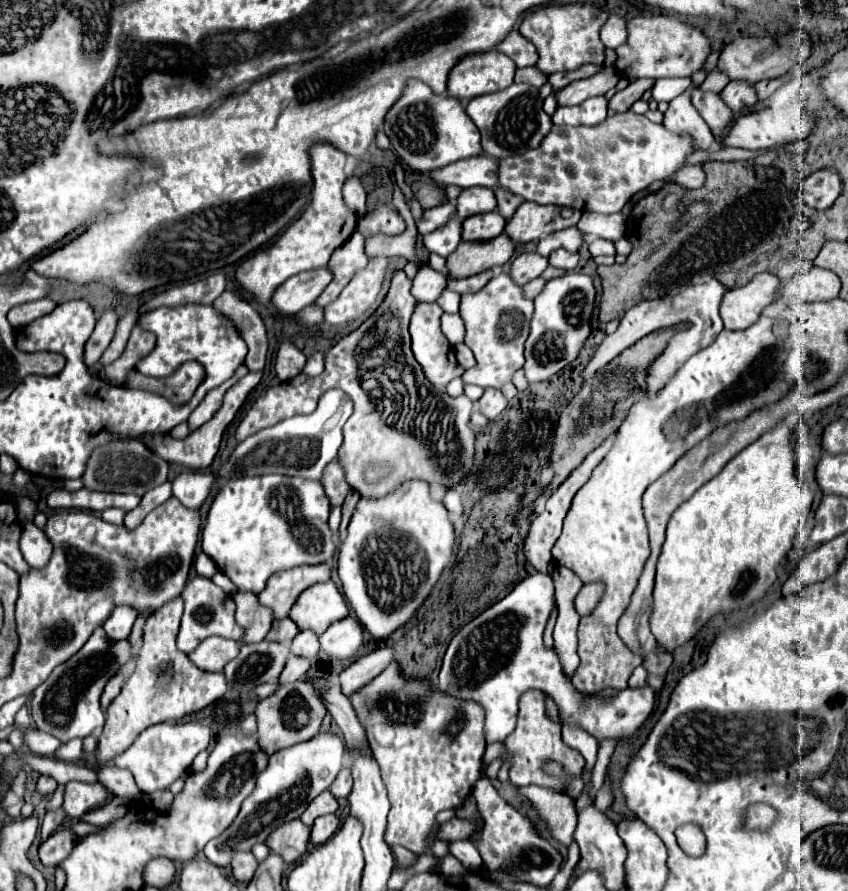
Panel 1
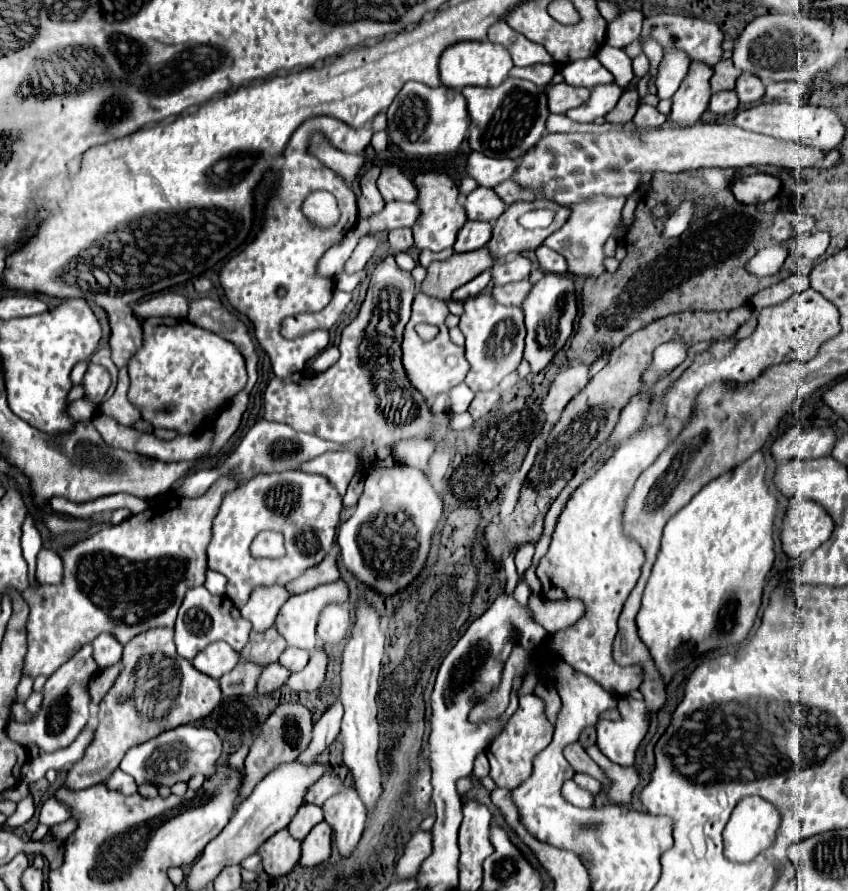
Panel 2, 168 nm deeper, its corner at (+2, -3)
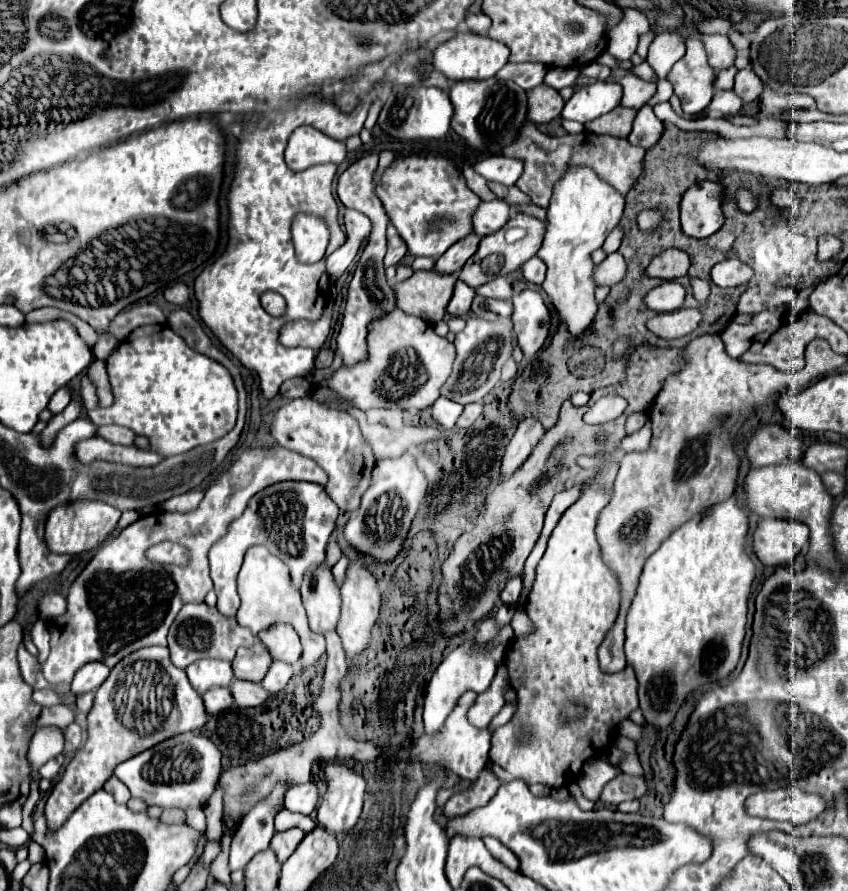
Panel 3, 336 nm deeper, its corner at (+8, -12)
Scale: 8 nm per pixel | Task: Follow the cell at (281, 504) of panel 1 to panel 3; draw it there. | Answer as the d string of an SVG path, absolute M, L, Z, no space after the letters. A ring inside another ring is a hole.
M278 482L278 484L264 488L256 496L252 496L244 514L238 520L230 522L226 536L222 536L222 540L218 540L210 548L210 554L208 554L210 578L218 594L216 608L228 618L236 616L240 608L236 576L242 566L242 558L252 544L268 546L272 554L276 554L282 562L286 562L290 568L292 586L300 588L302 576L310 568L324 562L326 544L328 544L330 534L336 528L336 518L338 518L338 506L332 502L332 498L326 494L326 490L320 484Z

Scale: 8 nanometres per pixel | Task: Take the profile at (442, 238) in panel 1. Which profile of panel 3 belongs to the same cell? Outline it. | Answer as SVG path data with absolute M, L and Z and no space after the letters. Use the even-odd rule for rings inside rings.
M440 156L398 158L384 172L376 186L390 222L408 246L412 256L440 258L454 242L472 232L472 214L480 198L466 188L464 176L454 164Z

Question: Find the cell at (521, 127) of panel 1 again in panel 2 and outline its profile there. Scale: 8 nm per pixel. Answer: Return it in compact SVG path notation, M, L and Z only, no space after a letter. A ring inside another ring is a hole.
M506 77L498 87L464 87L462 95L468 103L468 143L474 151L480 151L488 157L520 159L540 141L546 131L544 123L550 113L546 107L546 95L544 89L530 81Z

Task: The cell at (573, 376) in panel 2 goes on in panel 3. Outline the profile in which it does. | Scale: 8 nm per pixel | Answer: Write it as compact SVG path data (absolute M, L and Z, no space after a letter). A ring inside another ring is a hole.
M524 418L518 424L516 434L506 448L506 454L502 458L502 472L508 476L514 470L518 470L522 466L522 462L530 456L530 452L534 450L534 446L538 444L538 440L542 436L544 436L542 422L538 418Z

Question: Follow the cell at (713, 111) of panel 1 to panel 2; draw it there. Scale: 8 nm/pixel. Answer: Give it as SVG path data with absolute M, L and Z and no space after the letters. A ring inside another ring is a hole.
M718 91L712 95L710 99L710 111L718 113L718 115L726 115L730 111L736 111L740 105L736 91Z

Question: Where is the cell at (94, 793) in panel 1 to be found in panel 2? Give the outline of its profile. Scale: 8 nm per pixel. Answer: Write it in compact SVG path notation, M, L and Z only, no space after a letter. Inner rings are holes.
M54 797L48 799L48 801L44 801L44 805L42 805L42 809L40 809L38 823L52 827L52 825L62 823L62 821L66 821L66 819L70 819L68 807L62 807L62 803L58 803Z

